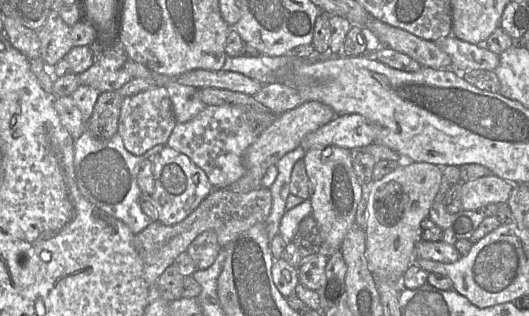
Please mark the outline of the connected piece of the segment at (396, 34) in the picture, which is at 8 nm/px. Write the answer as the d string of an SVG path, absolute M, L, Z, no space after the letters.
M370 18L364 27L378 38L381 45L406 54L422 67L437 70L453 69L450 56L435 42L417 37L406 30L390 26L376 18Z

